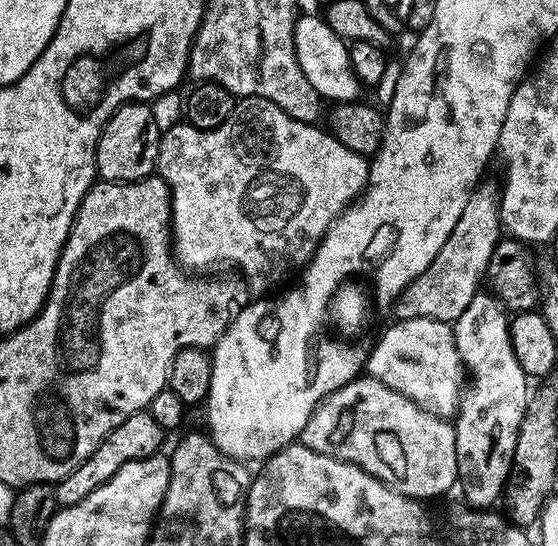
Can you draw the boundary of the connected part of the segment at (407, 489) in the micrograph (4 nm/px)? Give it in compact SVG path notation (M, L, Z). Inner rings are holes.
M358 375L353 380L347 382L343 387L339 387L335 392L329 393L317 405L316 411L311 415L311 419L307 419L307 425L303 427L299 438L300 444L311 447L311 451L319 451L328 457L334 457L340 461L351 463L355 467L359 467L363 471L367 471L371 475L375 475L375 479L379 479L387 486L388 489L399 491L408 497L418 499L433 499L429 497L441 497L448 491L452 485L458 484L457 476L457 452L455 451L455 428L446 418L438 417L432 411L425 409L419 402L412 401L407 395L401 394L391 387L385 386L379 379L368 375Z

